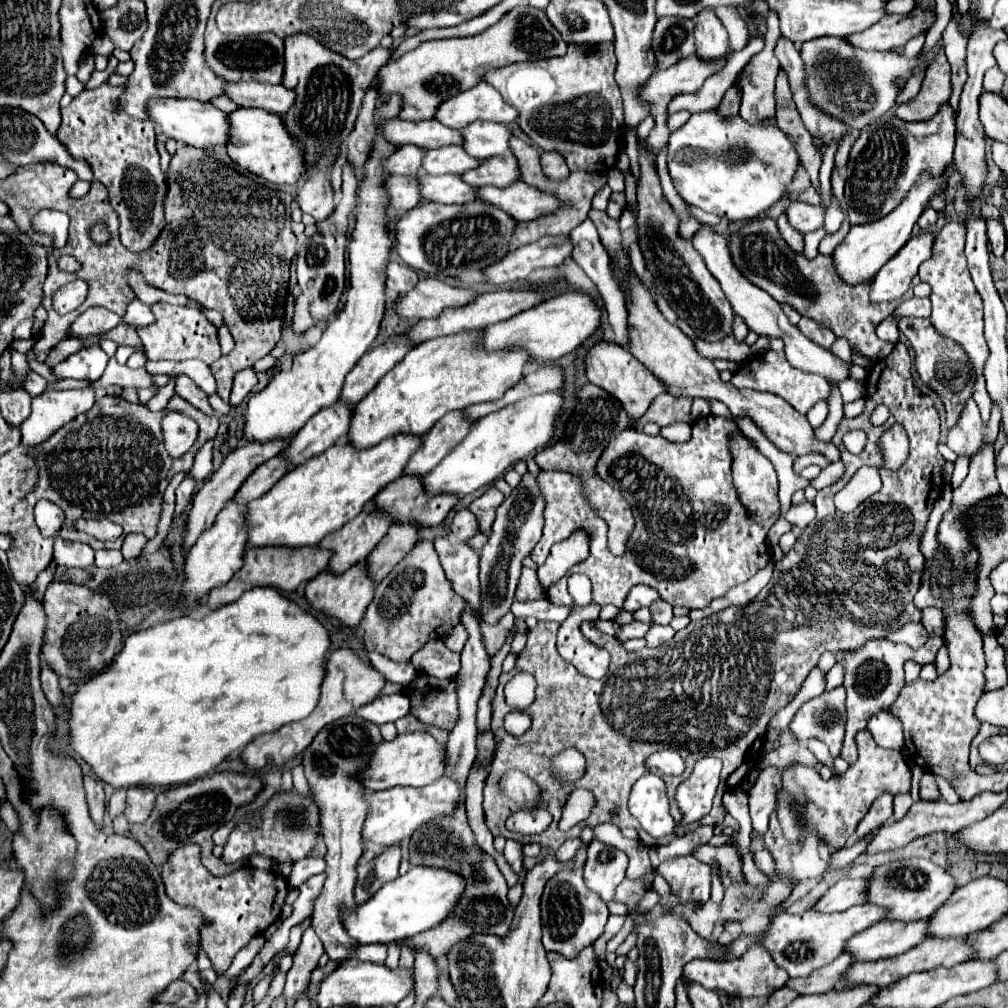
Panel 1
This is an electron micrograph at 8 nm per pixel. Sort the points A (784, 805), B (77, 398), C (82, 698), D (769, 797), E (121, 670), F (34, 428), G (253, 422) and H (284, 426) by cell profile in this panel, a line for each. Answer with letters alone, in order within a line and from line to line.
A
B F
C E
D
G H

